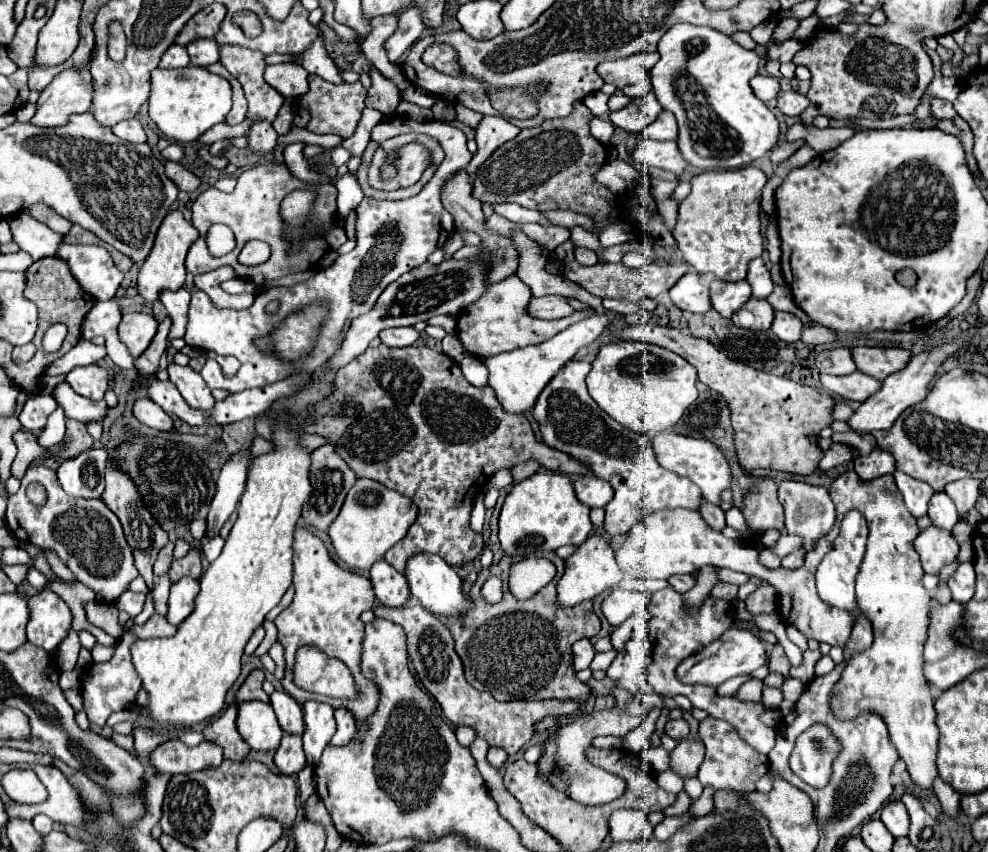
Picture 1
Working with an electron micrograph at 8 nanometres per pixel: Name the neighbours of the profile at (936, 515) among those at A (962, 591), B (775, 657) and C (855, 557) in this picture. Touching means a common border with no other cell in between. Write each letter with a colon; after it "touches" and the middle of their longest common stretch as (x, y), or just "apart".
A: apart
B: apart
C: apart

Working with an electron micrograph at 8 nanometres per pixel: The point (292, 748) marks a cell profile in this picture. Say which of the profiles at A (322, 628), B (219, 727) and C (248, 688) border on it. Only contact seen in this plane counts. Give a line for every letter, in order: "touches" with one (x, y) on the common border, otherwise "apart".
A: apart
B: apart
C: apart

